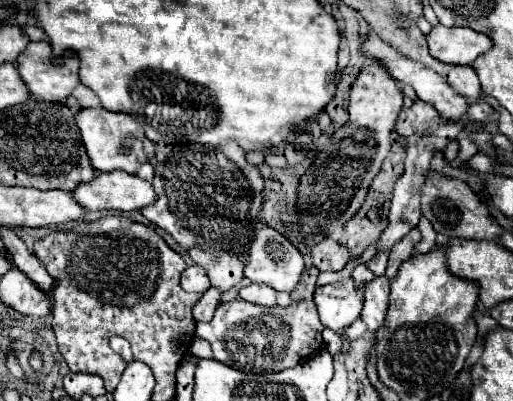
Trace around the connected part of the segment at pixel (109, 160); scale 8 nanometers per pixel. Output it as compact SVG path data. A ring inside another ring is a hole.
M85 107L75 119L81 129L81 137L87 147L91 165L97 167L97 171L107 173L121 169L127 173L135 173L143 163L155 157L155 143L145 137L143 127L135 123L127 113L113 113L103 107Z

